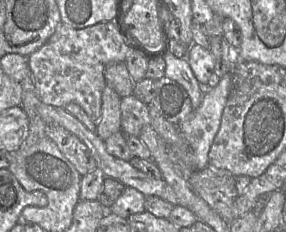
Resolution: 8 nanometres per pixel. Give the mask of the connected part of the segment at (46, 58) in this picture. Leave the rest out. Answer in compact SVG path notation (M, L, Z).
M112 20L81 29L61 23L47 42L28 56L28 66L43 103L63 108L76 103L94 122L98 122L102 114L102 92L106 86L105 68L109 63L125 62L131 50Z

